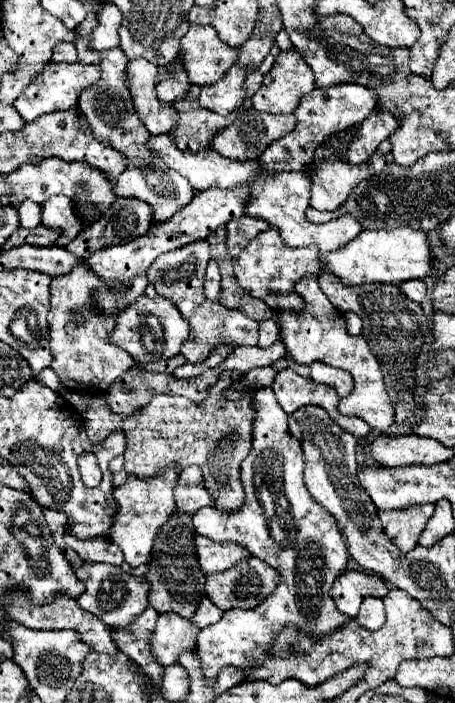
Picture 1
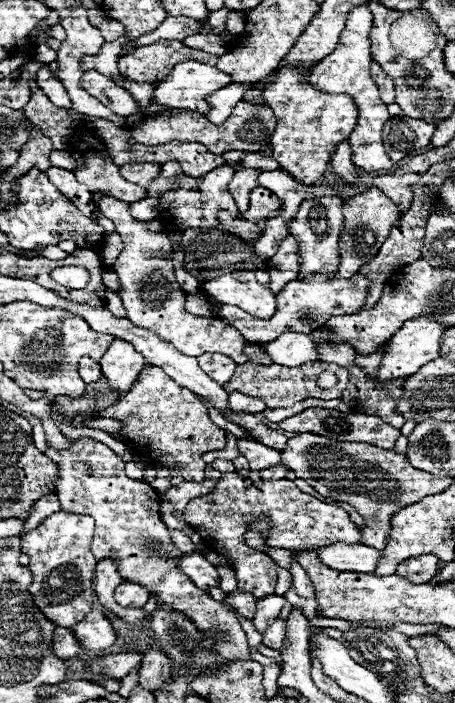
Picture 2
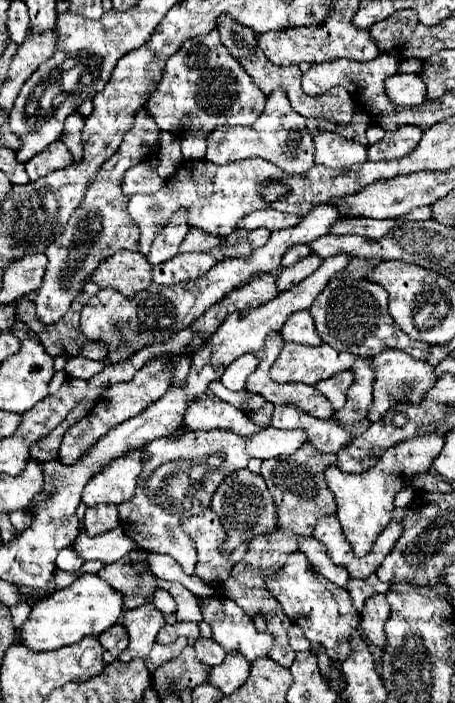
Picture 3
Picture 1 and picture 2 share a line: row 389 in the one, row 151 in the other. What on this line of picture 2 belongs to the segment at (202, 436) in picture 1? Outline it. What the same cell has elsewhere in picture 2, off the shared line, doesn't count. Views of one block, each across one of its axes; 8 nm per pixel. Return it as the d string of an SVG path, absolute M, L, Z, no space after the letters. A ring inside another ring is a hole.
M238 102L230 114L230 118L224 124L212 124L204 114L196 112L168 112L168 114L156 114L156 116L146 116L140 126L132 128L130 134L136 142L140 144L166 144L172 140L180 142L200 142L204 144L210 152L214 154L224 154L228 150L262 150L264 146L270 146L272 134L276 130L278 118L268 106L252 106L250 102Z

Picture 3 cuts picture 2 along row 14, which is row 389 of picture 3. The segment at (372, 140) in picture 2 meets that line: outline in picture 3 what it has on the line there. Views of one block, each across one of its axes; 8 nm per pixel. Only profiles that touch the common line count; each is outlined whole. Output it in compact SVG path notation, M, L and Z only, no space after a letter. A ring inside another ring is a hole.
M356 358L350 370L354 372L354 382L348 388L348 400L344 408L334 412L332 416L342 426L362 422L366 418L368 404L372 404L372 384L374 384L372 358Z

